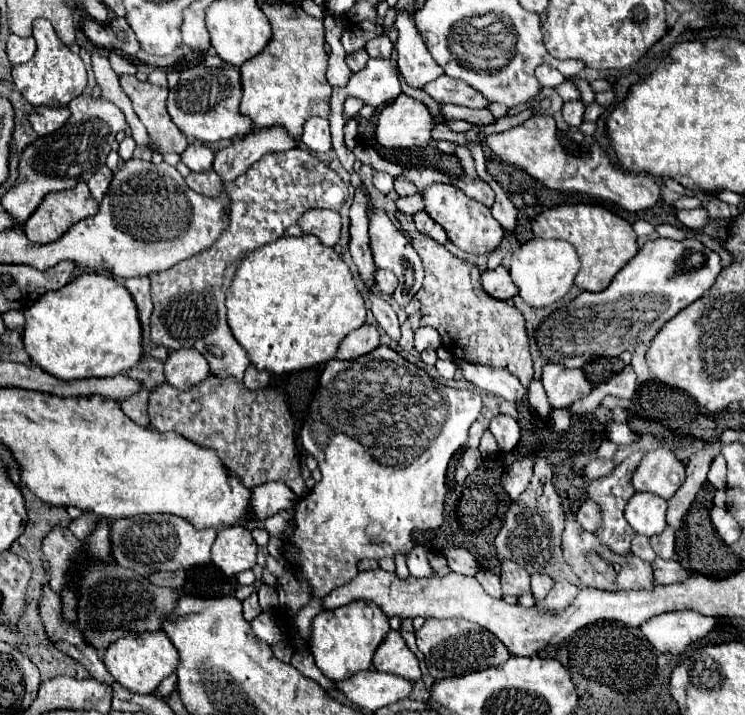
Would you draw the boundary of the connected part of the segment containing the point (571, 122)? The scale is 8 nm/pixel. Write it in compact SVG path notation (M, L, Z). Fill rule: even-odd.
M580 100L565 102L562 115L570 127L578 127L584 121L584 103Z

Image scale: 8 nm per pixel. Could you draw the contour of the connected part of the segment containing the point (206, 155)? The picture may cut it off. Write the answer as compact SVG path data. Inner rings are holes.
M190 143L186 151L182 153L182 161L192 169L192 171L210 171L212 169L212 159L214 153L204 145L204 143Z

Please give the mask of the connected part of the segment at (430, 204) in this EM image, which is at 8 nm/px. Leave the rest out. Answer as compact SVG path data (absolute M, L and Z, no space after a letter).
M430 185L424 189L424 203L428 215L440 223L448 235L448 239L466 253L490 253L498 247L504 237L500 223L492 217L490 209L482 203L466 197L454 185Z

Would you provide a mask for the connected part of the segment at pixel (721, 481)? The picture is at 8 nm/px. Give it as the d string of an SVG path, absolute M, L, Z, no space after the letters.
M722 454L717 455L712 465L710 465L707 482L712 483L716 489L724 489L726 487L726 465L724 465Z

